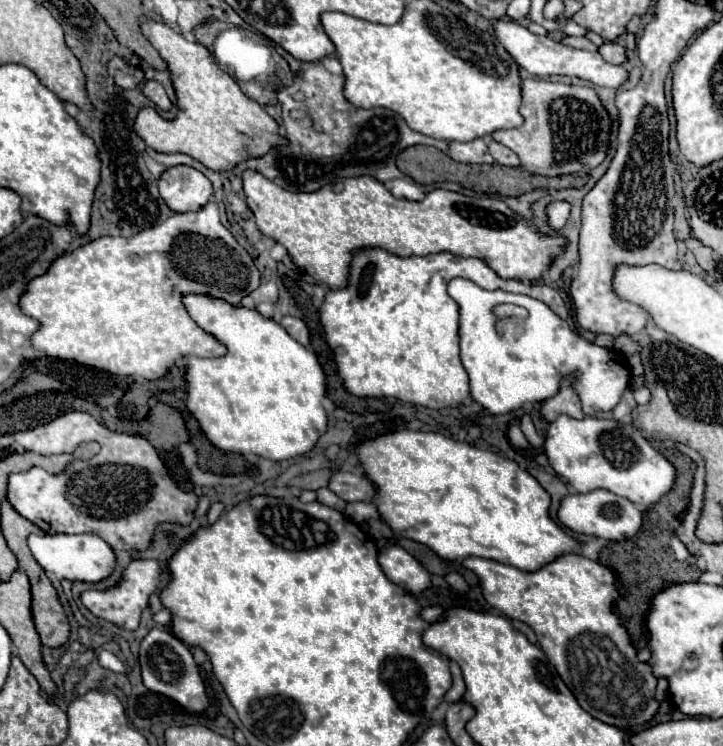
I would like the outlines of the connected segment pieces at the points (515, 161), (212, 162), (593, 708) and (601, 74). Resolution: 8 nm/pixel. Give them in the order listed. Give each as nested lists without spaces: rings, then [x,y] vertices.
[[[489,141],[489,153],[495,159],[495,163],[499,163],[499,165],[507,165],[507,167],[519,167],[521,165],[519,157],[511,149],[507,149],[505,145],[501,145],[497,141]]]
[[[143,21],[141,33],[159,51],[171,71],[173,89],[177,95],[177,117],[163,119],[153,107],[143,107],[135,119],[135,133],[159,153],[185,153],[201,161],[211,171],[229,171],[247,157],[261,157],[273,145],[283,145],[285,139],[277,133],[277,123],[265,109],[249,99],[235,79],[213,63],[209,51],[187,41],[161,21]]]
[[[577,553],[559,555],[557,559],[553,559],[537,571],[523,571],[483,557],[467,557],[463,565],[479,577],[483,597],[491,607],[499,609],[511,619],[527,623],[535,631],[549,663],[557,669],[559,677],[575,695],[577,703],[589,715],[613,727],[631,729],[651,721],[659,707],[659,703],[655,701],[657,679],[651,675],[651,667],[647,663],[637,661],[637,651],[629,643],[625,627],[621,625],[619,617],[611,611],[611,605],[617,599],[617,589],[613,573],[607,567]]]
[[[497,21],[495,23],[495,35],[501,41],[501,45],[511,53],[511,57],[523,67],[527,69],[531,75],[537,77],[547,77],[547,75],[567,75],[567,77],[579,77],[579,79],[587,79],[595,85],[601,87],[619,87],[625,79],[627,79],[627,69],[623,69],[621,65],[609,65],[603,61],[603,57],[599,53],[591,53],[591,51],[579,51],[567,45],[561,45],[559,41],[553,41],[551,37],[543,37],[543,35],[535,35],[529,29],[511,23],[511,21]]]

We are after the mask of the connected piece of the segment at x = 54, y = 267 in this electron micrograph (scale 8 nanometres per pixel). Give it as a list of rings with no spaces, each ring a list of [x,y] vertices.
[[[207,201],[207,205],[203,205],[197,211],[189,211],[189,213],[175,213],[173,217],[169,217],[167,221],[163,221],[161,225],[155,225],[151,229],[145,229],[143,233],[137,233],[135,237],[99,237],[99,241],[89,241],[81,247],[77,247],[71,253],[63,253],[63,257],[57,257],[55,261],[51,261],[47,273],[33,277],[27,283],[27,289],[21,293],[19,297],[19,309],[33,317],[35,321],[39,321],[39,329],[31,335],[31,345],[39,351],[43,351],[49,357],[59,357],[59,359],[69,359],[69,361],[77,361],[81,365],[89,365],[95,369],[103,369],[109,371],[113,375],[121,375],[121,377],[137,377],[137,379],[159,379],[163,377],[177,359],[187,357],[187,355],[195,355],[195,357],[221,357],[225,353],[225,347],[213,337],[207,335],[185,311],[183,303],[181,303],[181,295],[183,293],[209,293],[213,297],[221,297],[225,301],[229,301],[231,305],[239,305],[241,297],[251,293],[253,289],[259,287],[259,271],[253,265],[253,259],[249,257],[249,253],[235,241],[235,237],[221,225],[219,221],[219,211],[215,201]]]

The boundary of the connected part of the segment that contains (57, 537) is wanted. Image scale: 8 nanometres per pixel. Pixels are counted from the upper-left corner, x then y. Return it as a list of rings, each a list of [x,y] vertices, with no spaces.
[[[67,533],[29,535],[29,549],[33,557],[37,559],[37,563],[45,571],[51,571],[57,579],[97,583],[105,579],[115,567],[113,549],[101,537],[91,535],[91,533],[85,533],[85,535],[67,535]]]

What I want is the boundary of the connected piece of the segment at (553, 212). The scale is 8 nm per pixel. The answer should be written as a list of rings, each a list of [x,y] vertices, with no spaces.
[[[561,199],[561,201],[551,201],[547,205],[547,225],[553,229],[553,231],[559,231],[567,219],[569,219],[569,213],[571,213],[571,203]]]

